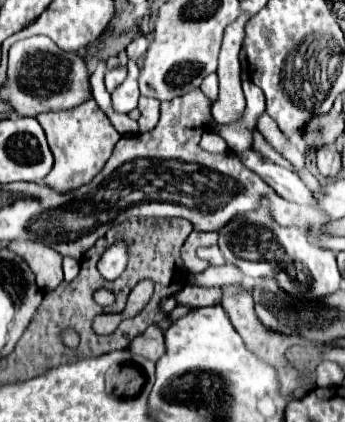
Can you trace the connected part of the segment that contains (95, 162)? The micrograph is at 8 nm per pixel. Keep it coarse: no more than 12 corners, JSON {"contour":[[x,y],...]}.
{"contour":[[94,99],[36,119],[54,153],[42,183],[88,185],[118,131]]}

